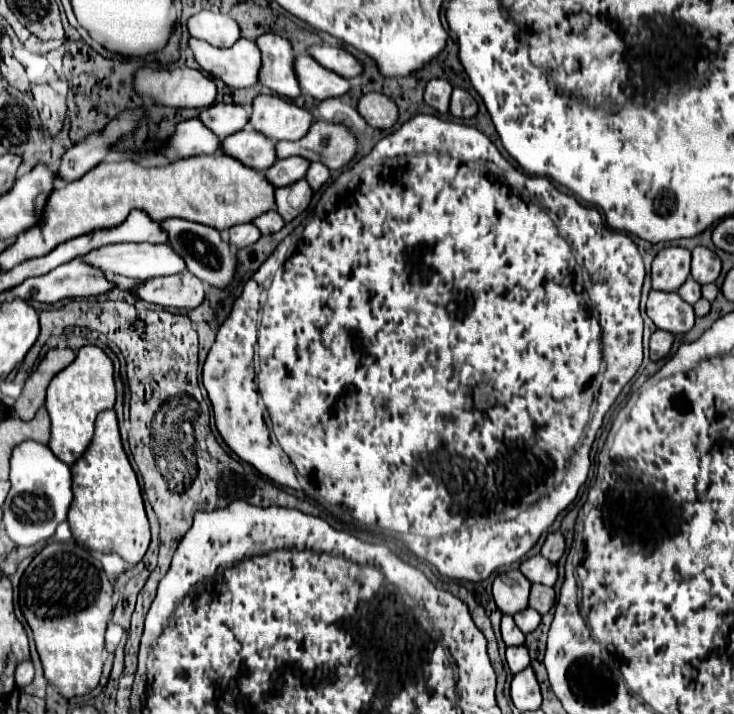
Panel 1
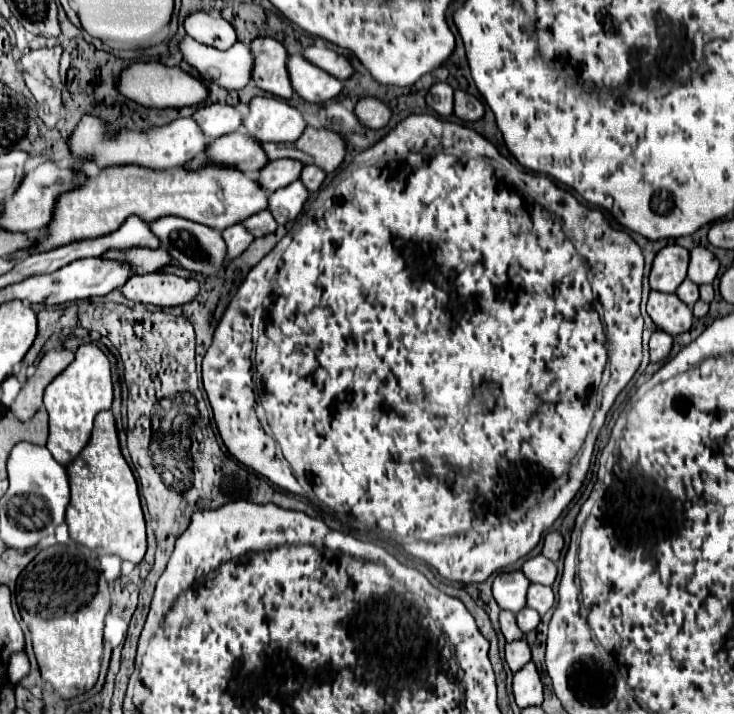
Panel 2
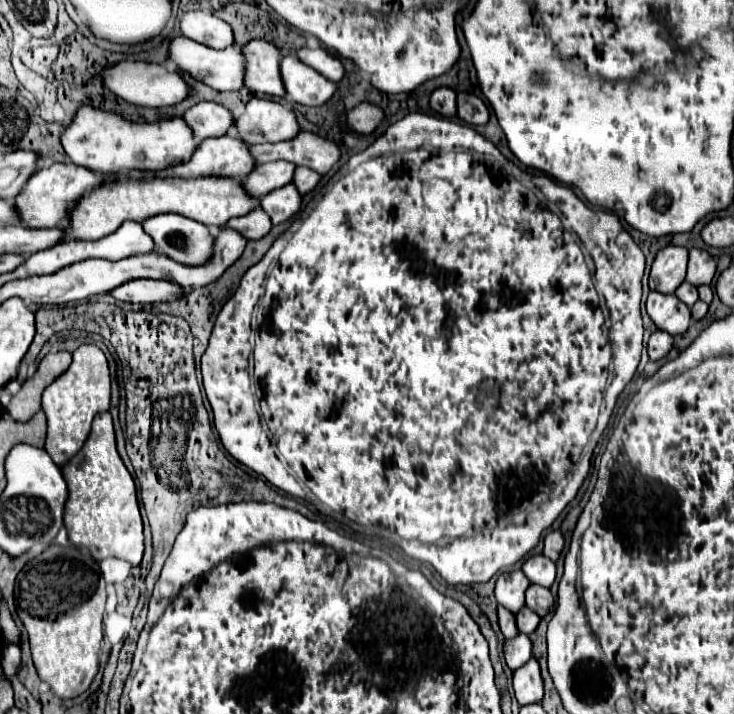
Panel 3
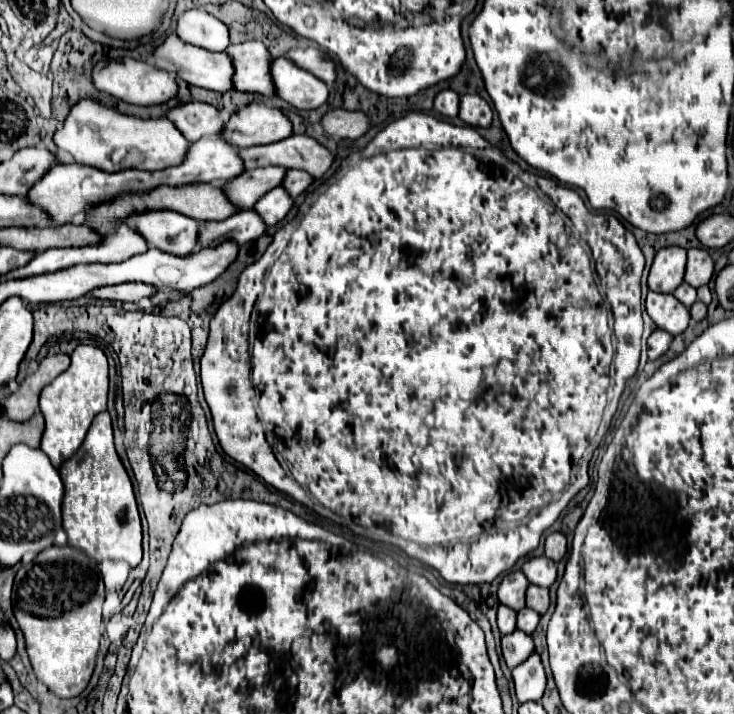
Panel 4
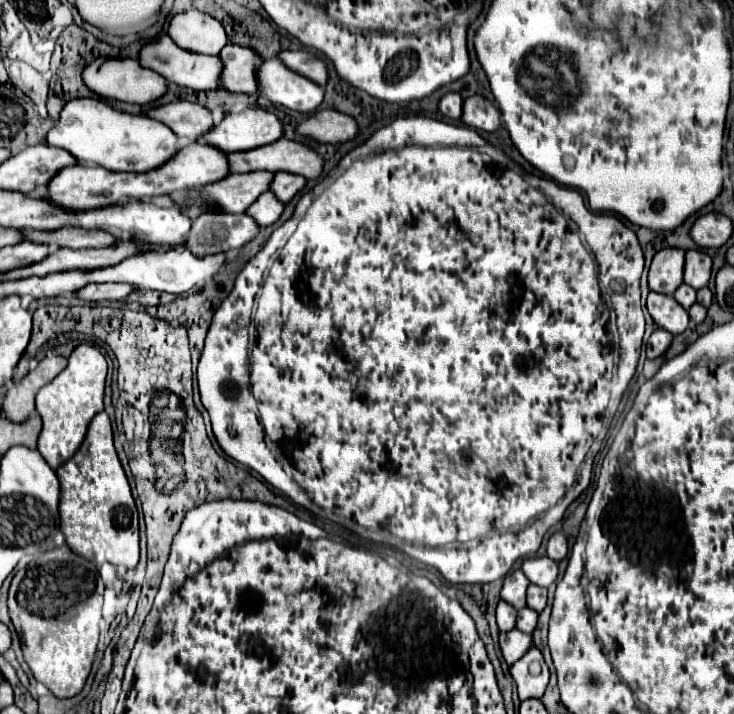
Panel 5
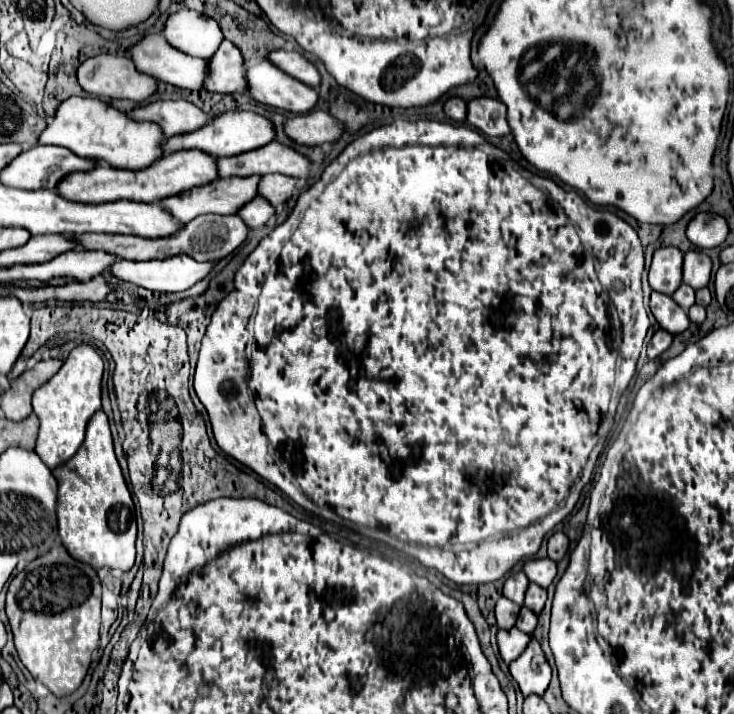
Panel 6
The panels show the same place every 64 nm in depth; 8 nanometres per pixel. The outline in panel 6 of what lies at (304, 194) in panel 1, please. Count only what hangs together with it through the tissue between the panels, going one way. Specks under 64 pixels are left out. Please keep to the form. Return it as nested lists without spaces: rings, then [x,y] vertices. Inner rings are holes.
[[[256,196],[252,202],[248,202],[246,206],[242,206],[238,210],[238,216],[244,218],[244,222],[250,226],[250,228],[260,228],[264,226],[272,216],[276,214],[274,206],[270,202],[266,202],[262,196]]]

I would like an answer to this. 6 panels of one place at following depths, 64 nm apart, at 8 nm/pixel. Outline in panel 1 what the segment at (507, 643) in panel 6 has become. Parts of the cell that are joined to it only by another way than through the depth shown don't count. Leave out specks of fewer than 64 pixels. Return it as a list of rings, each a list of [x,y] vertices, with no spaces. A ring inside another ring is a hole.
[[[516,646],[516,648],[506,648],[506,662],[514,674],[522,672],[530,664],[530,656],[526,646]]]

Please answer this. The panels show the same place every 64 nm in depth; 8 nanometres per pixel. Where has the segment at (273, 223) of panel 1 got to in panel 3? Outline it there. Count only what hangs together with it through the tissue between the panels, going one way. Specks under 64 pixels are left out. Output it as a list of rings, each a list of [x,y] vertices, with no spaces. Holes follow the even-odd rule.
[[[256,208],[242,218],[232,218],[226,226],[238,230],[248,240],[258,240],[272,230],[272,222],[270,222],[268,214],[264,214],[262,208]]]

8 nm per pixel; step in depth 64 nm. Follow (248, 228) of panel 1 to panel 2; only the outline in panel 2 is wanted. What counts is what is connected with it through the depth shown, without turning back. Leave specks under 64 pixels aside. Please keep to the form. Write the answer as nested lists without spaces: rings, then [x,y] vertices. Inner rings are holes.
[[[236,224],[236,226],[230,226],[222,232],[224,240],[226,240],[226,246],[228,246],[228,258],[236,258],[240,256],[252,242],[254,242],[254,236],[242,226],[242,224]]]

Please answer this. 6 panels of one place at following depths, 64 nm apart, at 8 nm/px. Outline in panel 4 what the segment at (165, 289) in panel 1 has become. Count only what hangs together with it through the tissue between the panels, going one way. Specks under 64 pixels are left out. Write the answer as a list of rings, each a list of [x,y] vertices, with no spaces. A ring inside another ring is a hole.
[[[126,282],[126,284],[116,284],[116,286],[104,286],[100,290],[94,290],[94,298],[102,300],[112,300],[112,302],[140,302],[144,298],[154,296],[160,292],[160,288],[142,284],[142,282]]]

